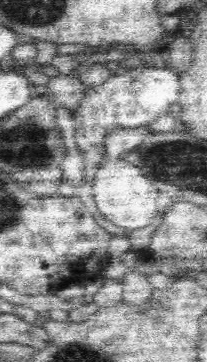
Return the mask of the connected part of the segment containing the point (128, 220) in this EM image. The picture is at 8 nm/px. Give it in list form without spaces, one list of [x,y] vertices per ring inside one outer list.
[[[108,161],[100,167],[96,181],[92,184],[93,196],[98,211],[106,217],[106,220],[116,223],[124,229],[140,229],[152,223],[152,219],[158,213],[158,201],[156,201],[156,187],[142,175],[142,171],[130,165],[126,161]]]

